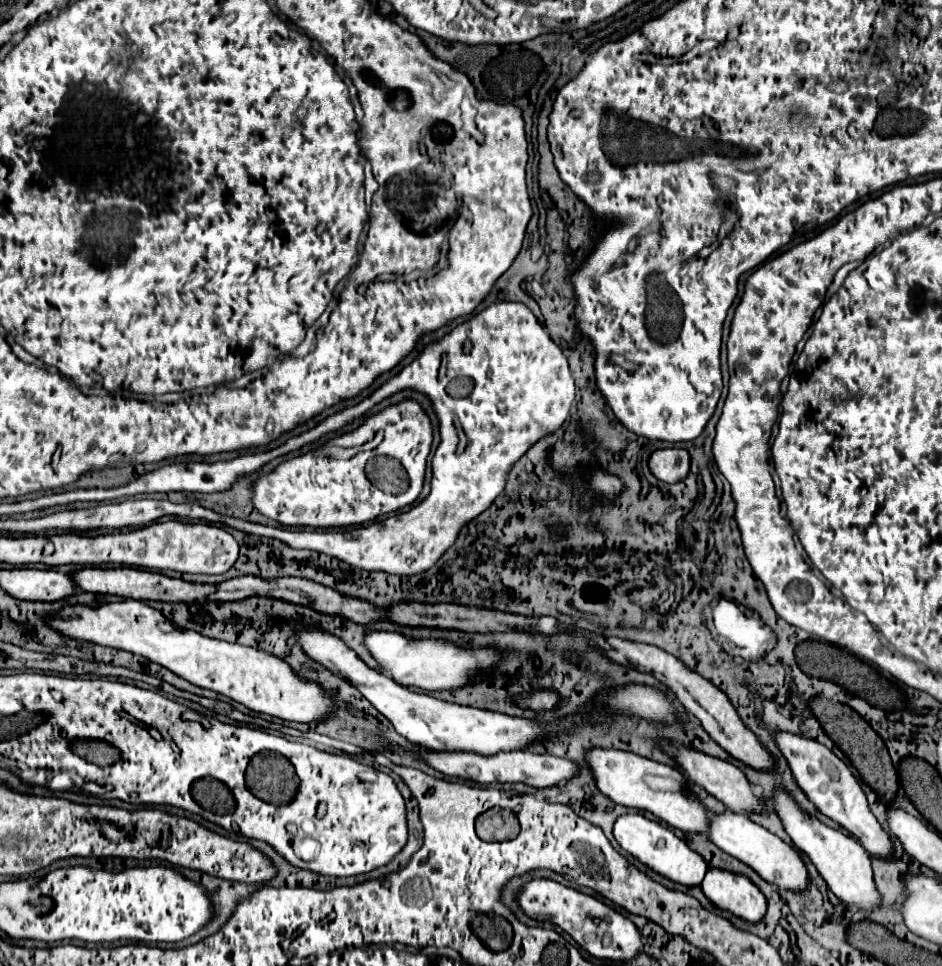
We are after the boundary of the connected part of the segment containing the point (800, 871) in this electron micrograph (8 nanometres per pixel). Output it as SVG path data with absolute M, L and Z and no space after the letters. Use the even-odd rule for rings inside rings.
M726 809L726 813L722 813L722 815L712 815L712 825L710 825L708 837L722 851L726 851L728 855L750 865L764 881L774 885L774 889L786 889L786 891L796 891L796 893L806 891L810 877L808 877L808 869L806 869L806 863L804 863L800 851L796 851L794 847L784 843L780 837L766 831L764 827L756 825L746 815L732 813L730 809Z

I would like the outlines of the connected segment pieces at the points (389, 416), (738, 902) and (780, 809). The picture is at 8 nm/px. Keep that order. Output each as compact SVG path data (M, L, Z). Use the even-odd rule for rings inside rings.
M402 401L368 417L358 429L334 437L320 451L308 451L306 455L288 459L274 473L260 477L254 485L254 507L268 518L290 527L308 525L314 529L330 529L374 521L380 515L398 511L416 501L416 497L422 491L430 445L432 445L430 419L416 401ZM380 455L384 455L384 491L378 489L366 475L368 461Z
M708 869L702 881L704 895L722 911L758 923L766 913L766 899L760 889L744 875L736 875L724 869Z
M776 791L774 793L774 803L776 803L776 815L782 819L786 833L792 837L794 845L810 857L810 861L816 865L818 873L822 879L828 883L830 891L844 903L854 903L860 907L866 907L870 903L876 903L878 899L878 889L872 873L872 861L868 851L852 837L826 827L820 823L816 817L810 817L804 813L794 799L786 791Z

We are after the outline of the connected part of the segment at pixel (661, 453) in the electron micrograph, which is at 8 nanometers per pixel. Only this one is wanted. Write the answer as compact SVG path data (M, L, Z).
M658 449L650 457L652 473L664 483L678 483L690 471L690 455L686 449Z

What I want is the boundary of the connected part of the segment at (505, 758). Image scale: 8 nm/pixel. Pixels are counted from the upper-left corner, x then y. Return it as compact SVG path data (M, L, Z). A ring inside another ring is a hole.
M420 751L420 757L434 767L436 771L448 775L448 777L460 777L466 781L476 781L480 785L490 783L524 783L536 789L554 787L560 783L568 783L578 773L578 765L566 757L554 757L554 755L538 755L530 751L512 751L512 753L498 753L492 757L482 757L476 753L430 753Z

